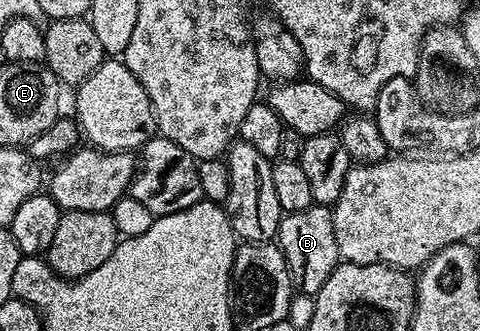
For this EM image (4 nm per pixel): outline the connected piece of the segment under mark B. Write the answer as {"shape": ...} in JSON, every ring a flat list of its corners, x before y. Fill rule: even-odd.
{"shape":[[314,204,305,211,286,214,279,225,277,244,287,260,292,286,300,293,318,293,325,279,329,279,341,261,333,227,333,212,325,205]]}

